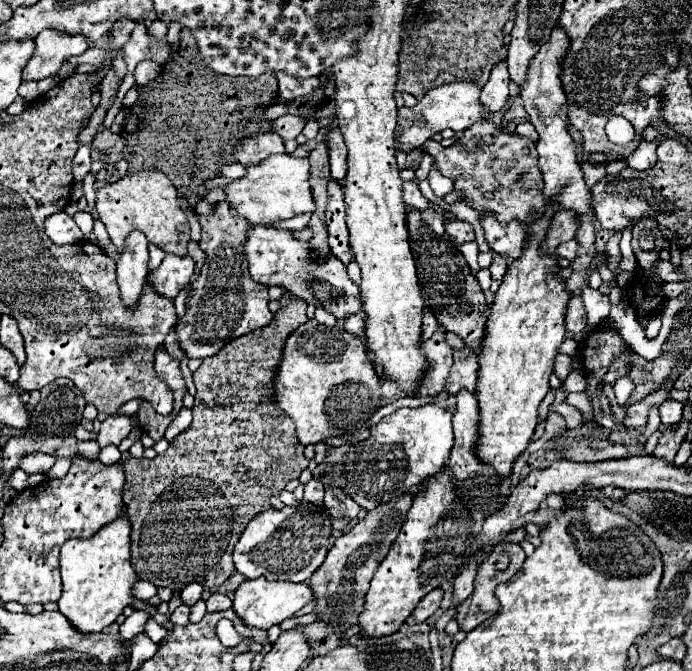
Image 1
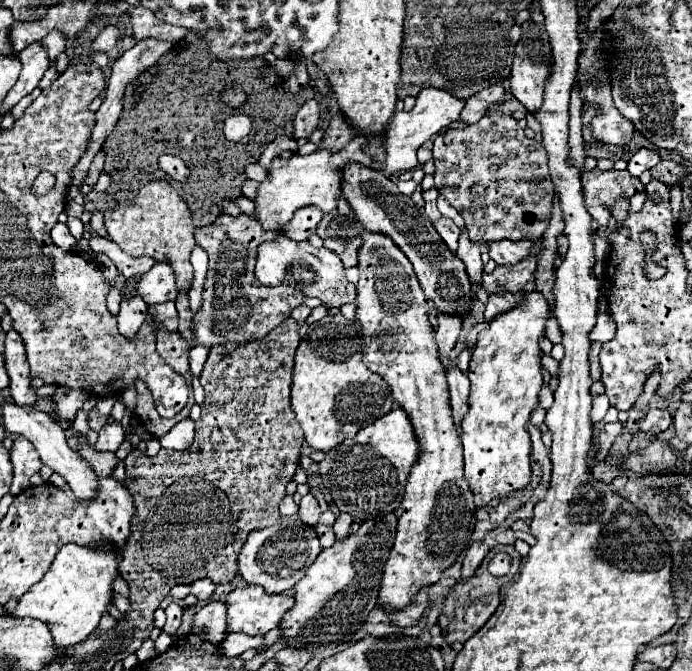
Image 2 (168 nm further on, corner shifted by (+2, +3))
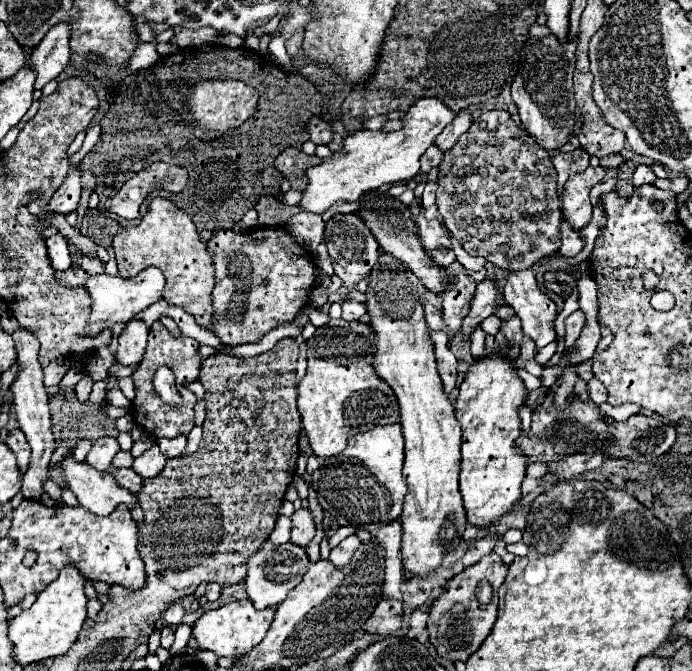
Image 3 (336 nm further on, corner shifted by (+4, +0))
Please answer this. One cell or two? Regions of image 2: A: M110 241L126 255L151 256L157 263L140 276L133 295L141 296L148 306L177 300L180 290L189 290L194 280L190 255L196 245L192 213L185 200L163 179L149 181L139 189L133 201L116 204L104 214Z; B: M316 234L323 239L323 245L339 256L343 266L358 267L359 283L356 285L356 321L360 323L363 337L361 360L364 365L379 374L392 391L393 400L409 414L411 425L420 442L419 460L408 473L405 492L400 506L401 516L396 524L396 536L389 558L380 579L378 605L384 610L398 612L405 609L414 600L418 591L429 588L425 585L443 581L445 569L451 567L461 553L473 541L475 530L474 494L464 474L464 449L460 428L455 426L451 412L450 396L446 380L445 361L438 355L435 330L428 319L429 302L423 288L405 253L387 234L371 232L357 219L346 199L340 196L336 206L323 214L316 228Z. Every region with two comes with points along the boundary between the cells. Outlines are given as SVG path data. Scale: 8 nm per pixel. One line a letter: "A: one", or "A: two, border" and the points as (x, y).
A: two, border (157, 262), (165, 261), (170, 266), (175, 276), (176, 287), (179, 290)
B: two, border (364, 228), (359, 234), (360, 243), (356, 250), (356, 266)

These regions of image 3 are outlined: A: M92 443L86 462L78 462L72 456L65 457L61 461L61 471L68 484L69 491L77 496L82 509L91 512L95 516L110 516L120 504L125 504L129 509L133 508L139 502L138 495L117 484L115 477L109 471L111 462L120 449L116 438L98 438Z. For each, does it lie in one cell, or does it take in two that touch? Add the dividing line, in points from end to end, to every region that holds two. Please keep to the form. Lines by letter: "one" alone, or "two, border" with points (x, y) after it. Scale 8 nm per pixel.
A: two, border (85, 463), (102, 471), (108, 470)

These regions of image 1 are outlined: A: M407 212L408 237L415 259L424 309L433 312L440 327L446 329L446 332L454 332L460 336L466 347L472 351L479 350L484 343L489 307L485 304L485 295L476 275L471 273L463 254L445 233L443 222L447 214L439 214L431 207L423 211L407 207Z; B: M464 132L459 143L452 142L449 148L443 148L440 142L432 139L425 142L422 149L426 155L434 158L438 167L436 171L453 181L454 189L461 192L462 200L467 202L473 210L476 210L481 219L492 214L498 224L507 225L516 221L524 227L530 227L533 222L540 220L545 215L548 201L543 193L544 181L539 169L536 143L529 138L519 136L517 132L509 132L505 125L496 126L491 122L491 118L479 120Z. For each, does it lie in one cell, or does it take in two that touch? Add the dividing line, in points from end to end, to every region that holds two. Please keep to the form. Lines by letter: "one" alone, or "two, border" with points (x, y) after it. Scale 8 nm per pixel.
A: two, border (421, 211), (421, 218), (437, 234), (444, 233)
B: one

